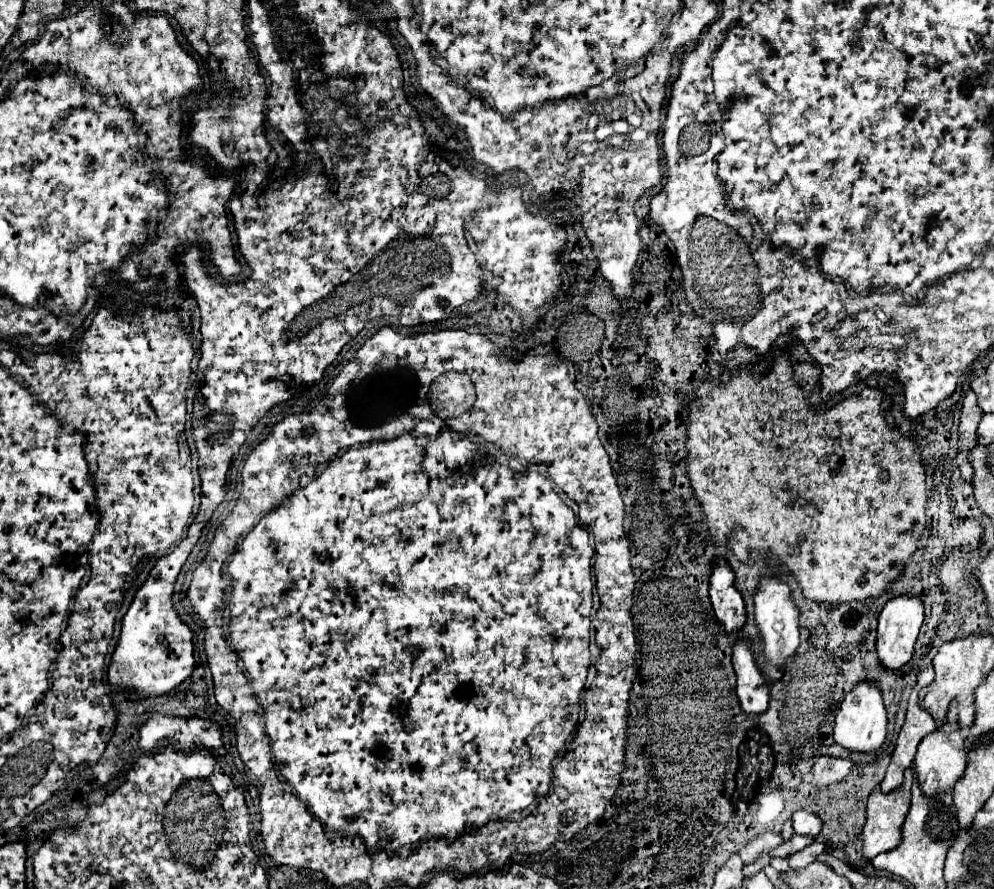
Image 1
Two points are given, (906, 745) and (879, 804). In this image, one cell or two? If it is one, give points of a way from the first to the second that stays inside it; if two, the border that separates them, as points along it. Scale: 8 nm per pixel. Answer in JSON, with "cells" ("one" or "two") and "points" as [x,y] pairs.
{"cells":"two","points":[[880,786],[882,794],[889,794],[891,793],[891,791],[896,791],[897,787],[900,787],[903,784],[905,771],[908,768],[913,768]]}

